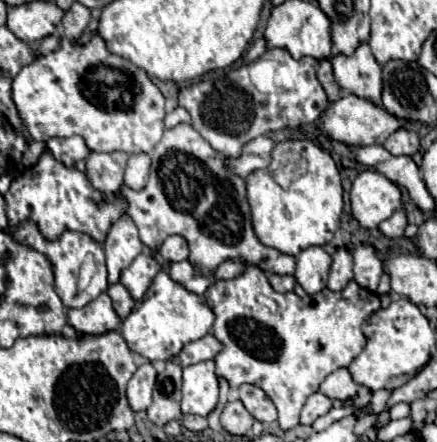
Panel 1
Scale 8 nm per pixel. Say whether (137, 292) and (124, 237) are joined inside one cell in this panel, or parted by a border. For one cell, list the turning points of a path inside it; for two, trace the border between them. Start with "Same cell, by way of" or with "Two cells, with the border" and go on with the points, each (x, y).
Two cells, with the border (119, 281), (121, 270), (124, 270), (127, 266), (130, 266), (131, 262), (133, 262), (133, 260), (139, 254), (142, 254), (146, 251)

